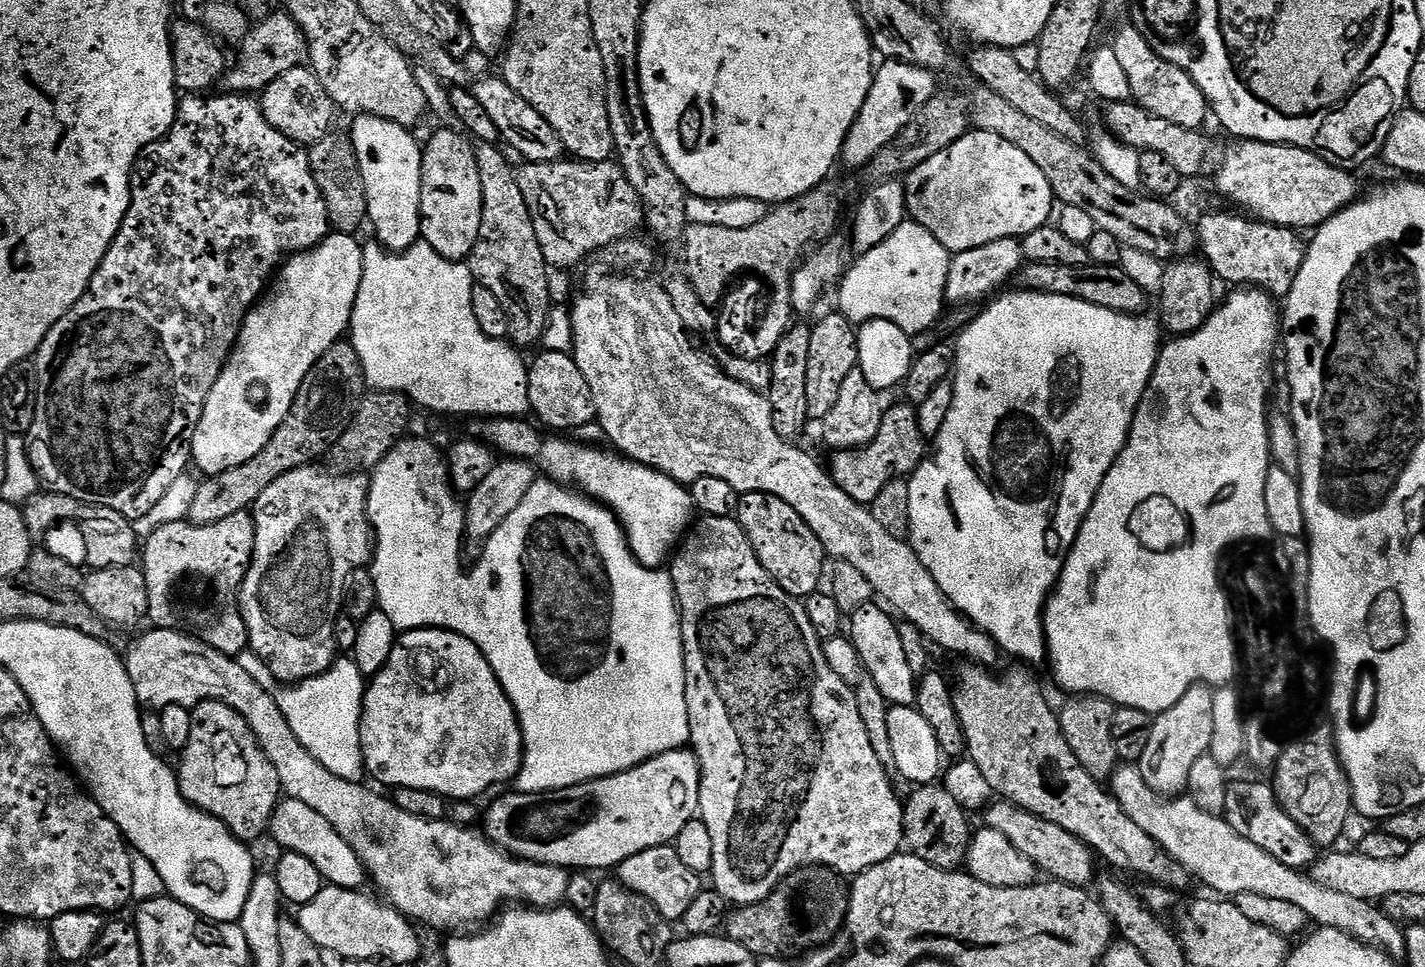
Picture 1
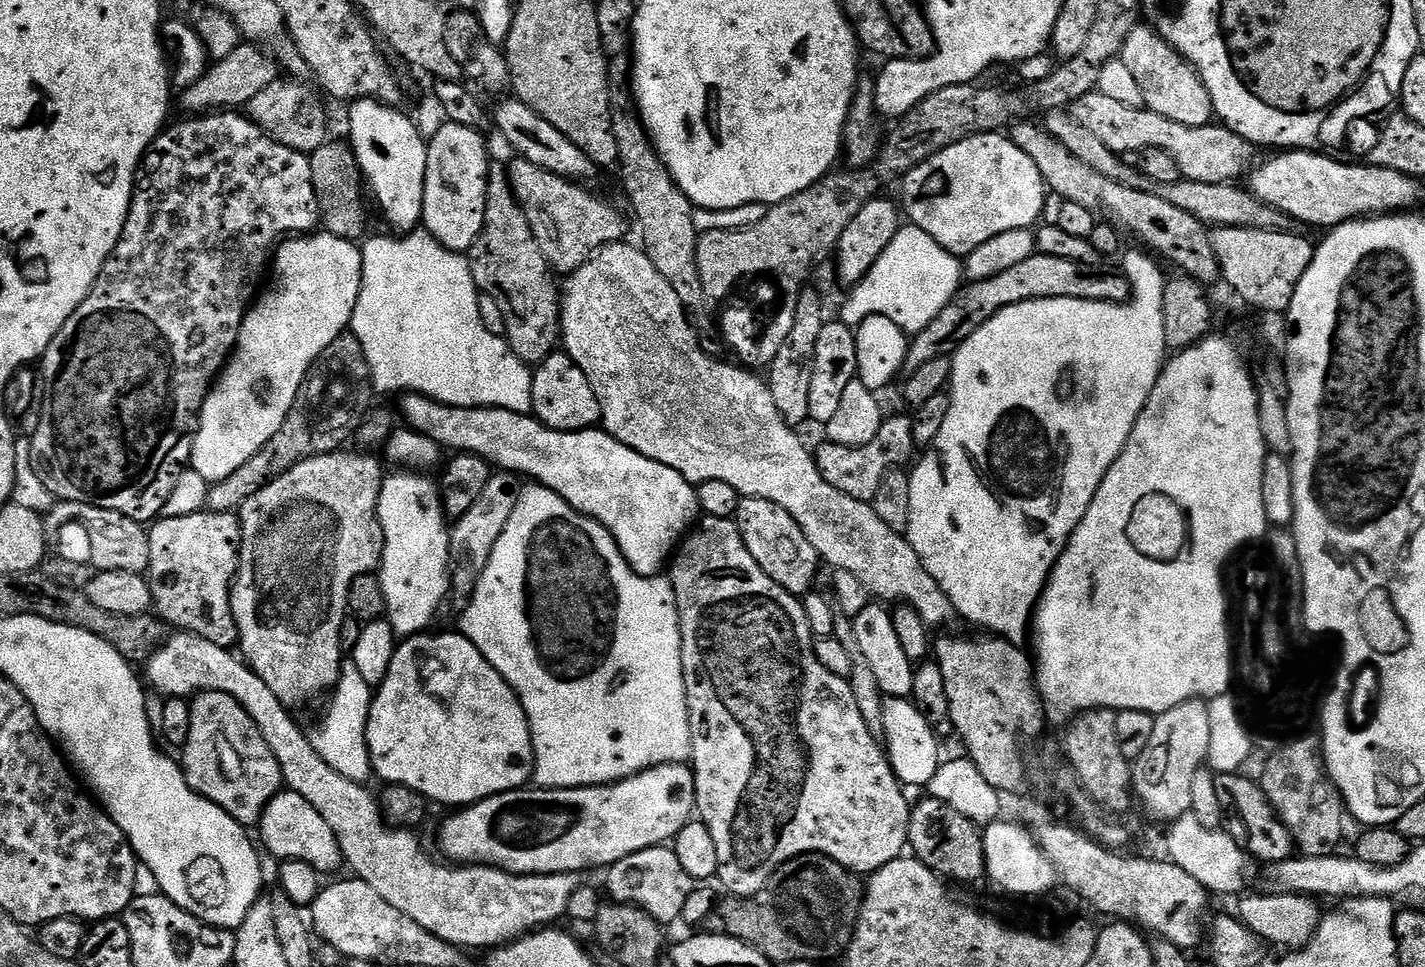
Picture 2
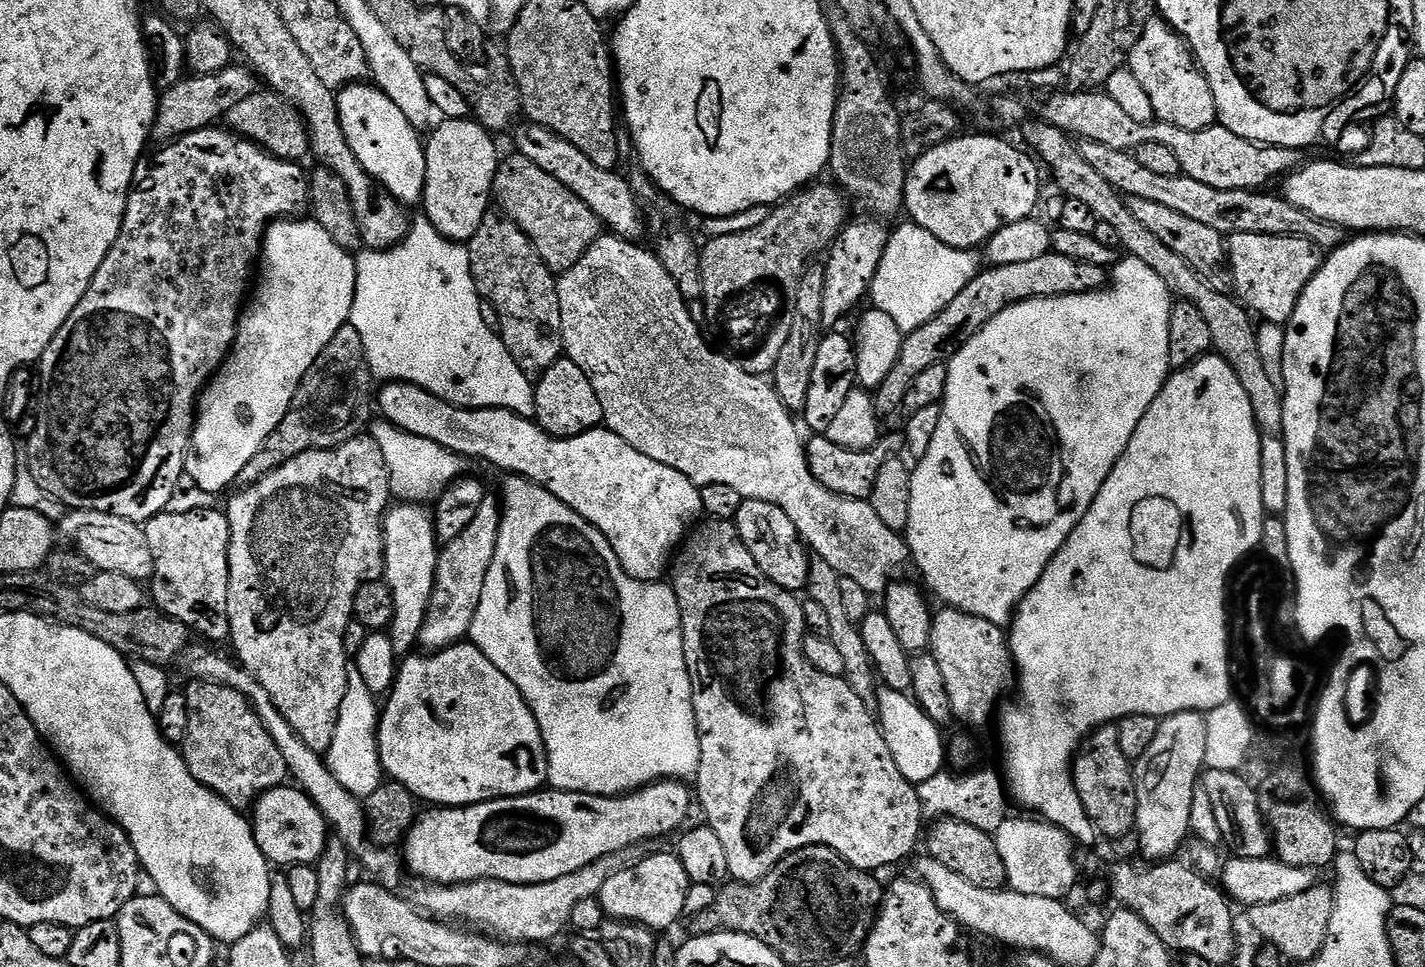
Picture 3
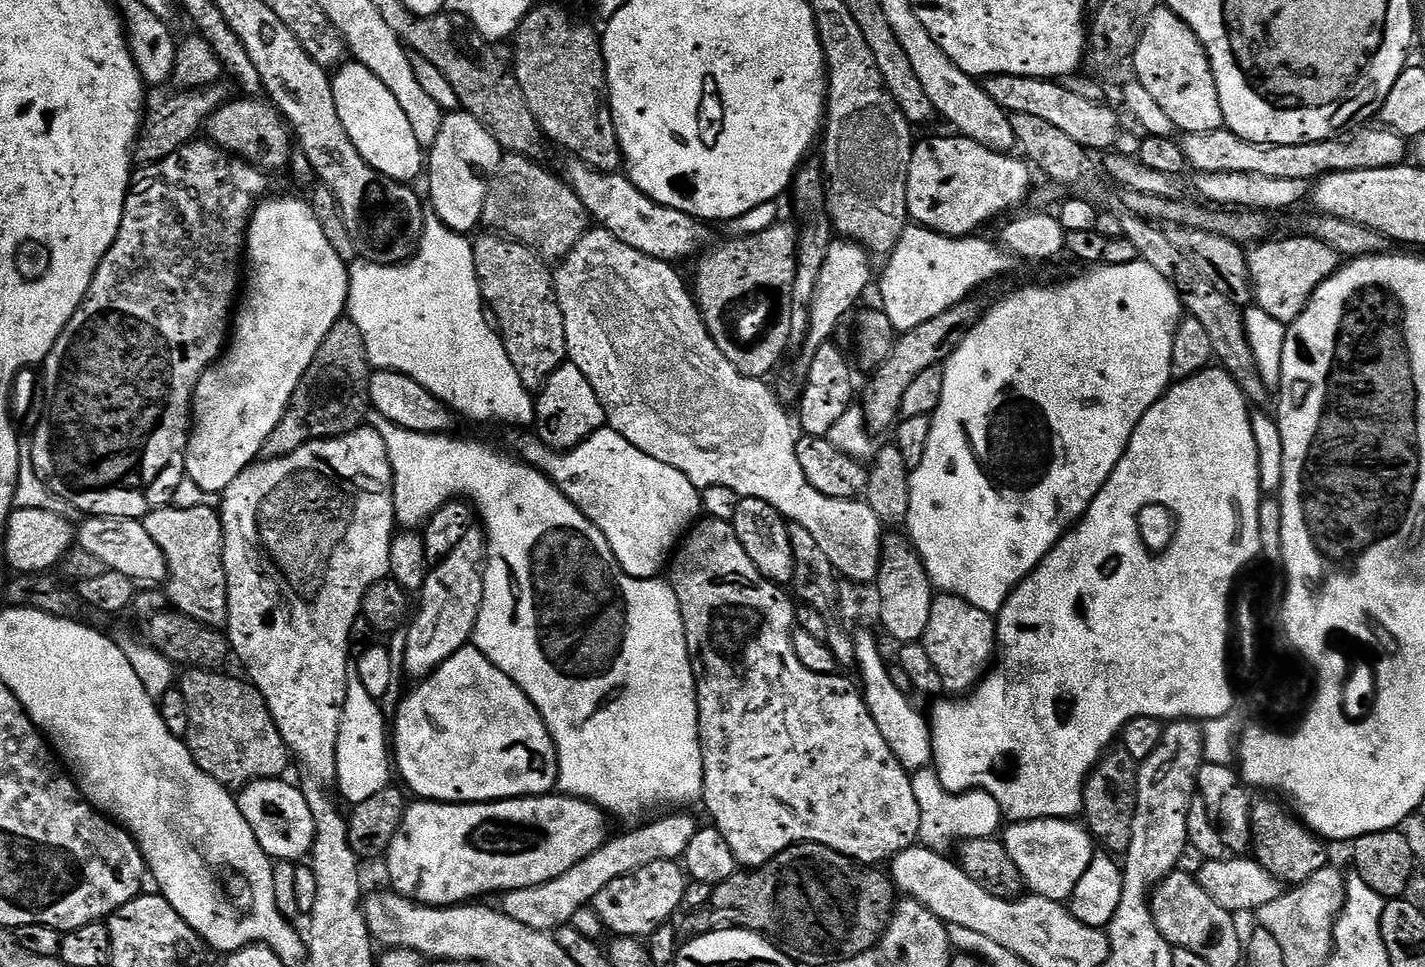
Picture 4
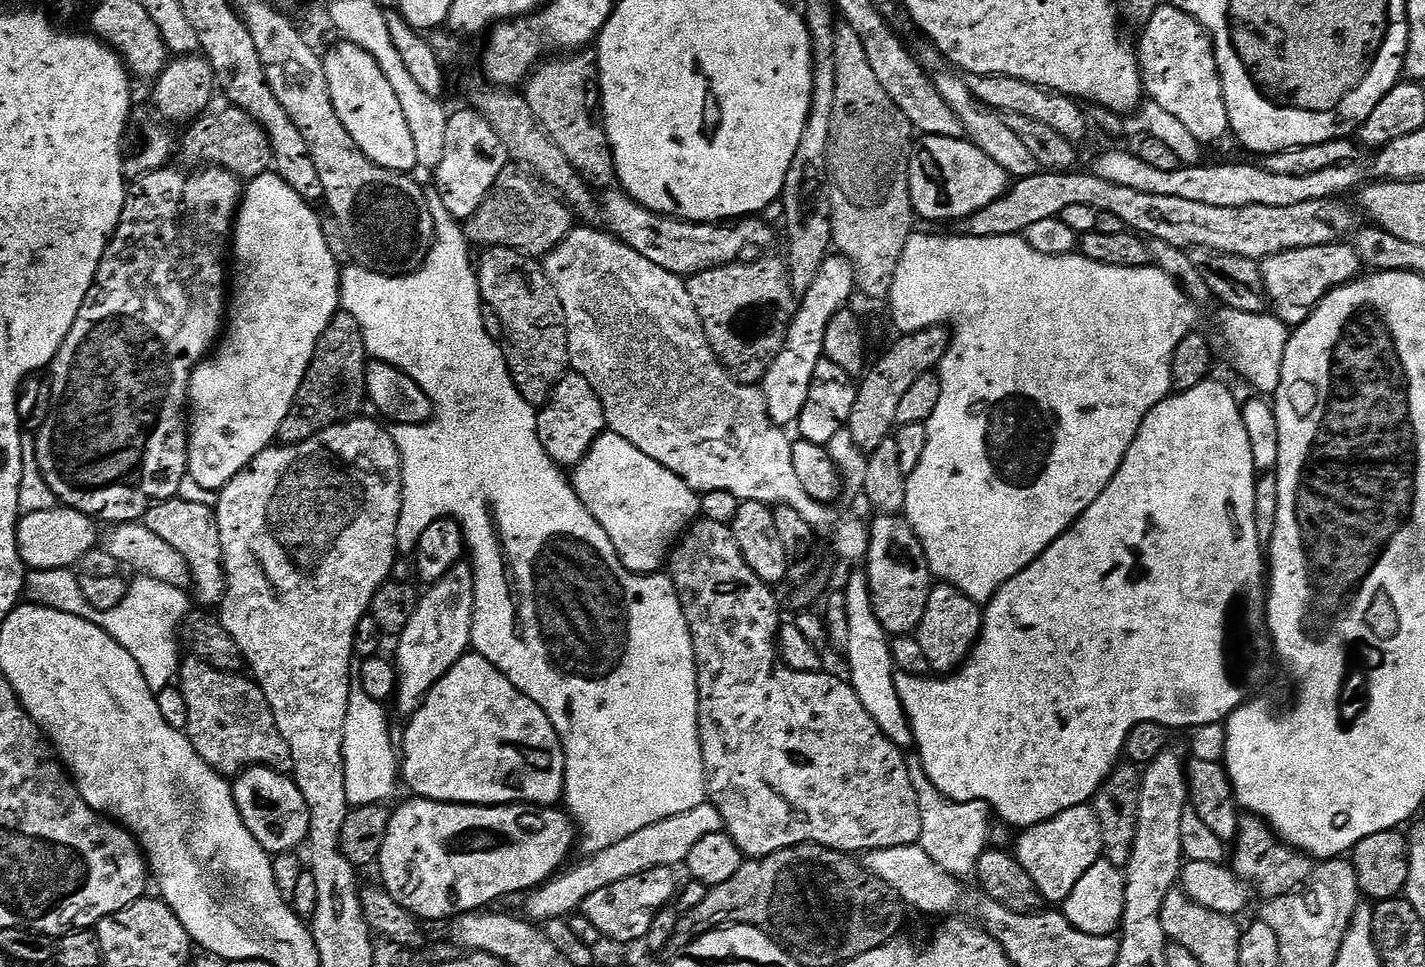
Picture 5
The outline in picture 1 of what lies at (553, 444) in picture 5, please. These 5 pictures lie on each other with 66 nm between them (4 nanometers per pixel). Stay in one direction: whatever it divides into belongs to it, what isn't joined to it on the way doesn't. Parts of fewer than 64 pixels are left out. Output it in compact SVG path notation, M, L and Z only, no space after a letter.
M544 350L541 353L536 361L528 364L528 407L531 415L536 415L535 419L545 429L555 430L560 434L568 434L571 433L568 432L571 428L584 428L588 423L593 423L596 420L594 394L590 394L590 385L587 384L586 377L582 375L582 370L578 370L575 359L567 352Z

